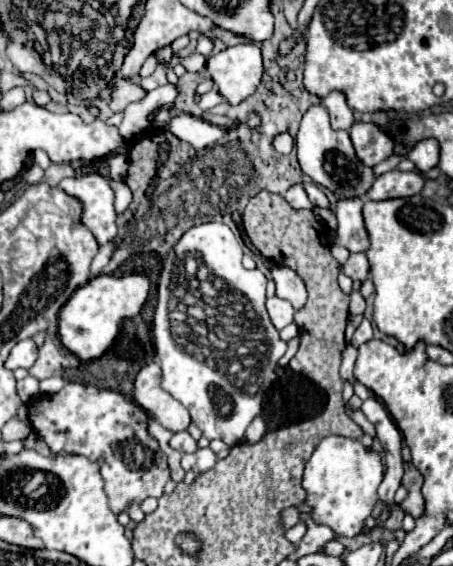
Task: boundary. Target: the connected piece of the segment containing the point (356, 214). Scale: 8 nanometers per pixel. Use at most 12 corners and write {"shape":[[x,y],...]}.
{"shape":[[360,198],[336,204],[336,240],[350,252],[368,250]]}

